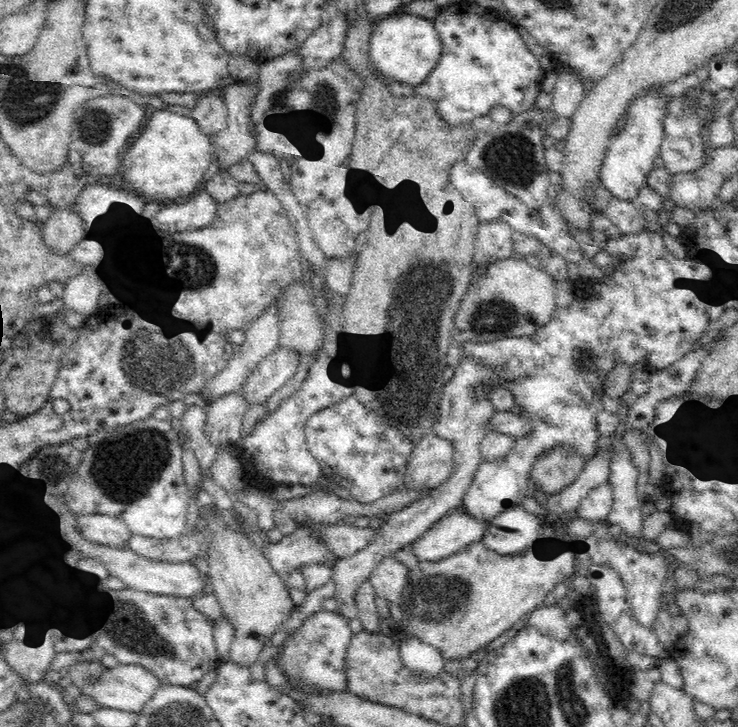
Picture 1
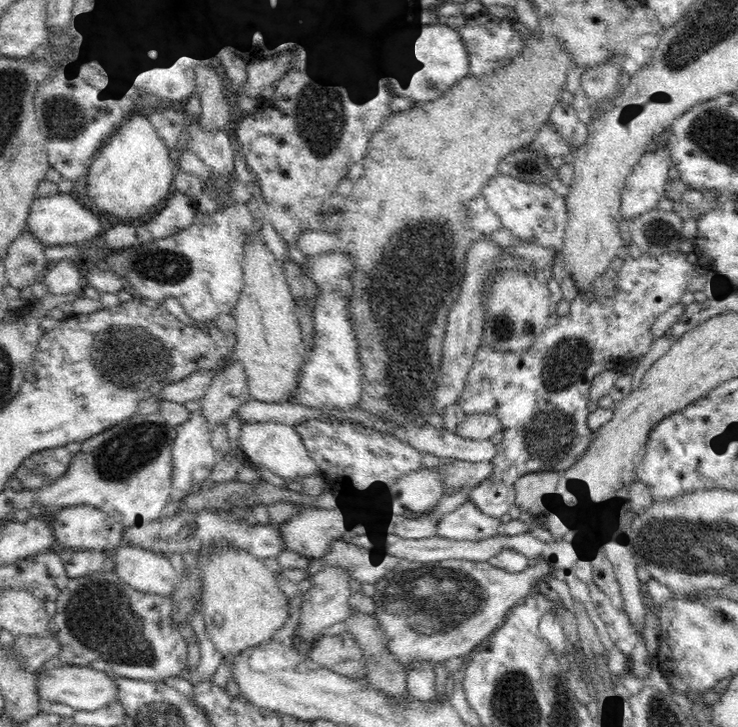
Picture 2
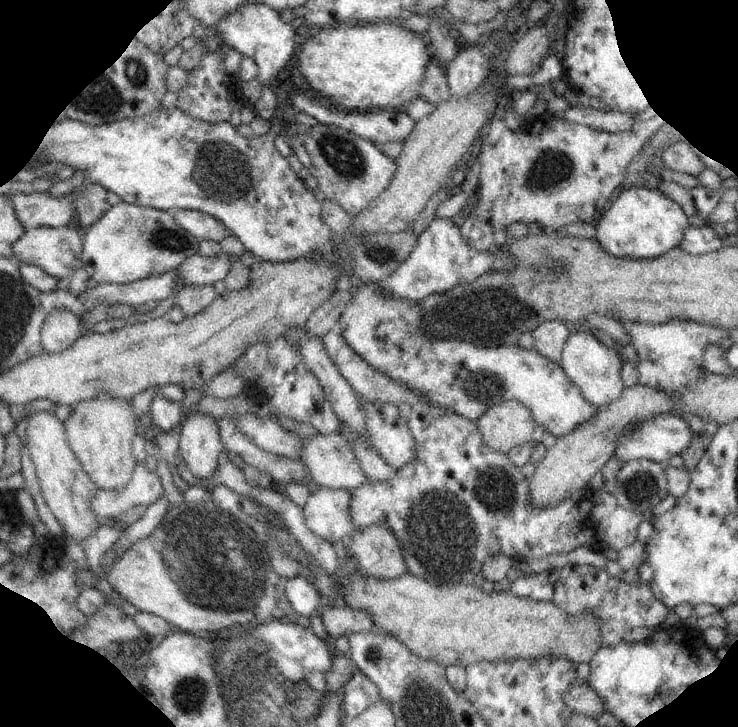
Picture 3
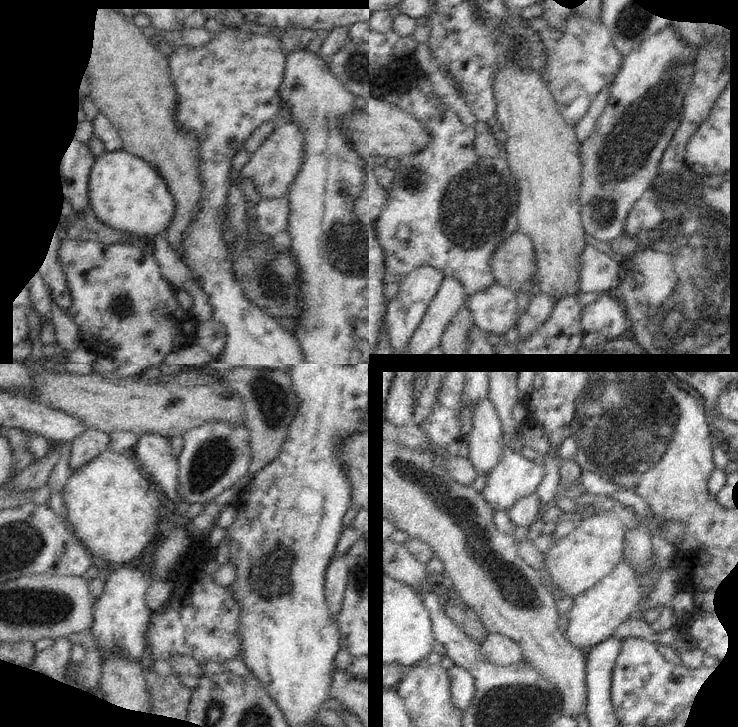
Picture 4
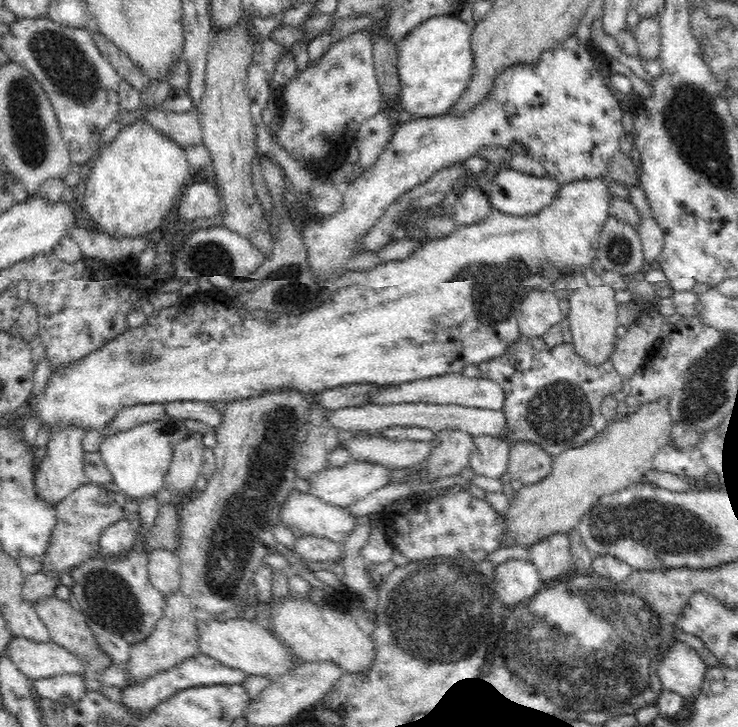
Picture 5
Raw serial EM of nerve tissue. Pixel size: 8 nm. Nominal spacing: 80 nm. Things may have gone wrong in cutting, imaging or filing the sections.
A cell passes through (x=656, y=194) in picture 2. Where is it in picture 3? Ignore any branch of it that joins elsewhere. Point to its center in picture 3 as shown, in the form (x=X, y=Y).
(x=661, y=440)

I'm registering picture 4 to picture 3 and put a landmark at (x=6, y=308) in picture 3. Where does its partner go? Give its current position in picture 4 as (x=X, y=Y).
(x=503, y=707)

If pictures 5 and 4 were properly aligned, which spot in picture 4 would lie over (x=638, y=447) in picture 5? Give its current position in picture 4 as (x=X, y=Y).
(x=546, y=133)

